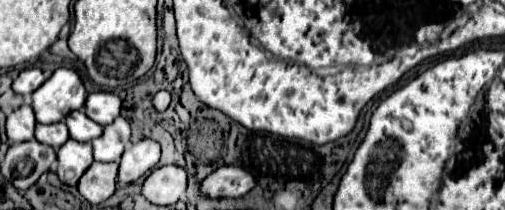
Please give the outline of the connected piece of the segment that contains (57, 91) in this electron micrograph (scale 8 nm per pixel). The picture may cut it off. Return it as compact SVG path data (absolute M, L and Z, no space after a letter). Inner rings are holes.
M57 69L37 91L33 91L37 123L57 123L85 105L85 87L73 69Z

